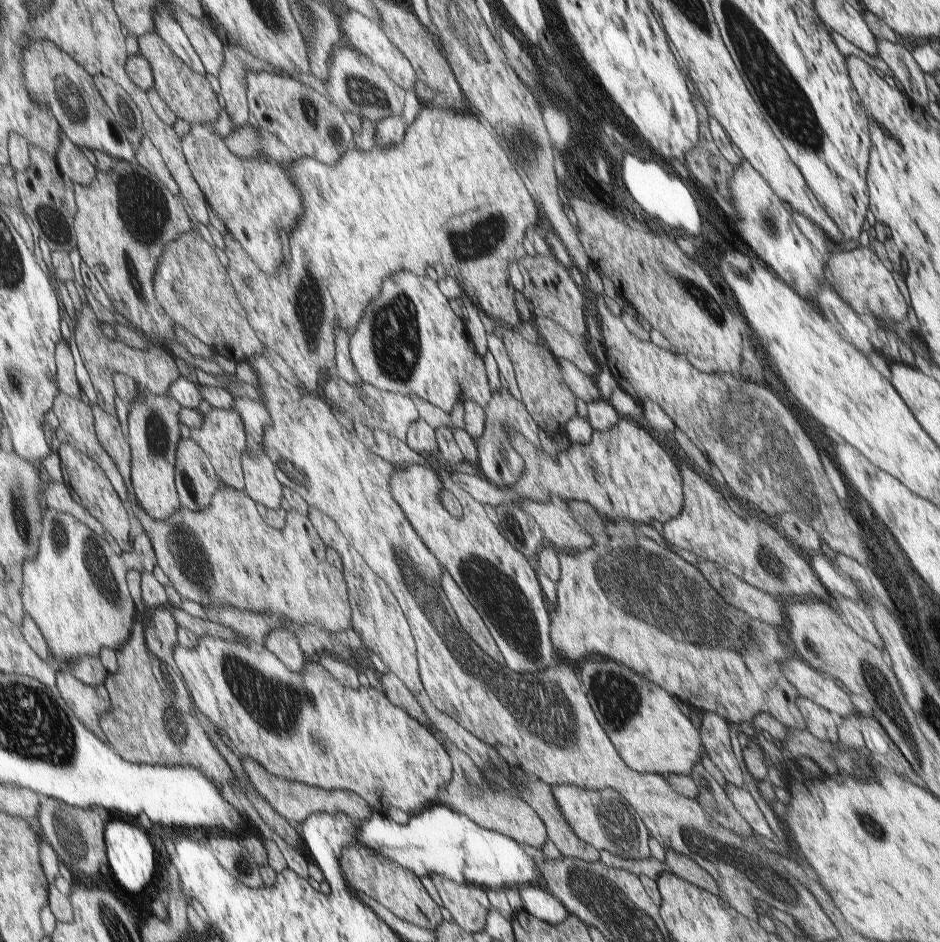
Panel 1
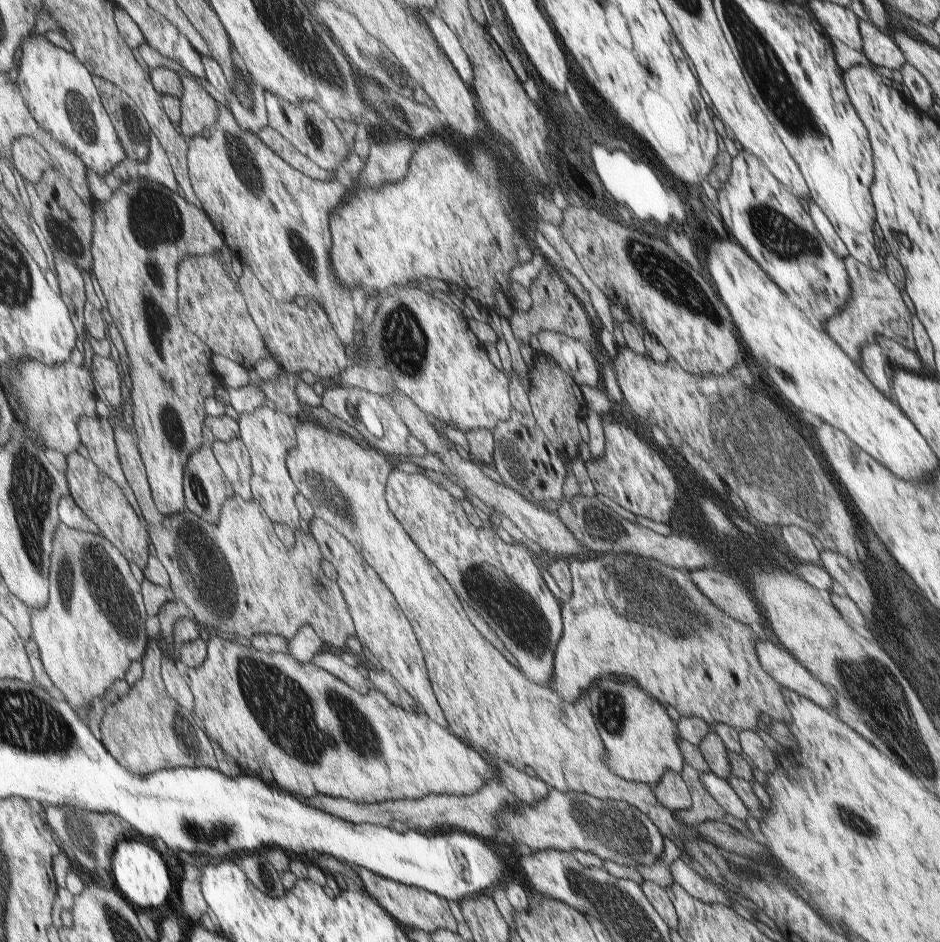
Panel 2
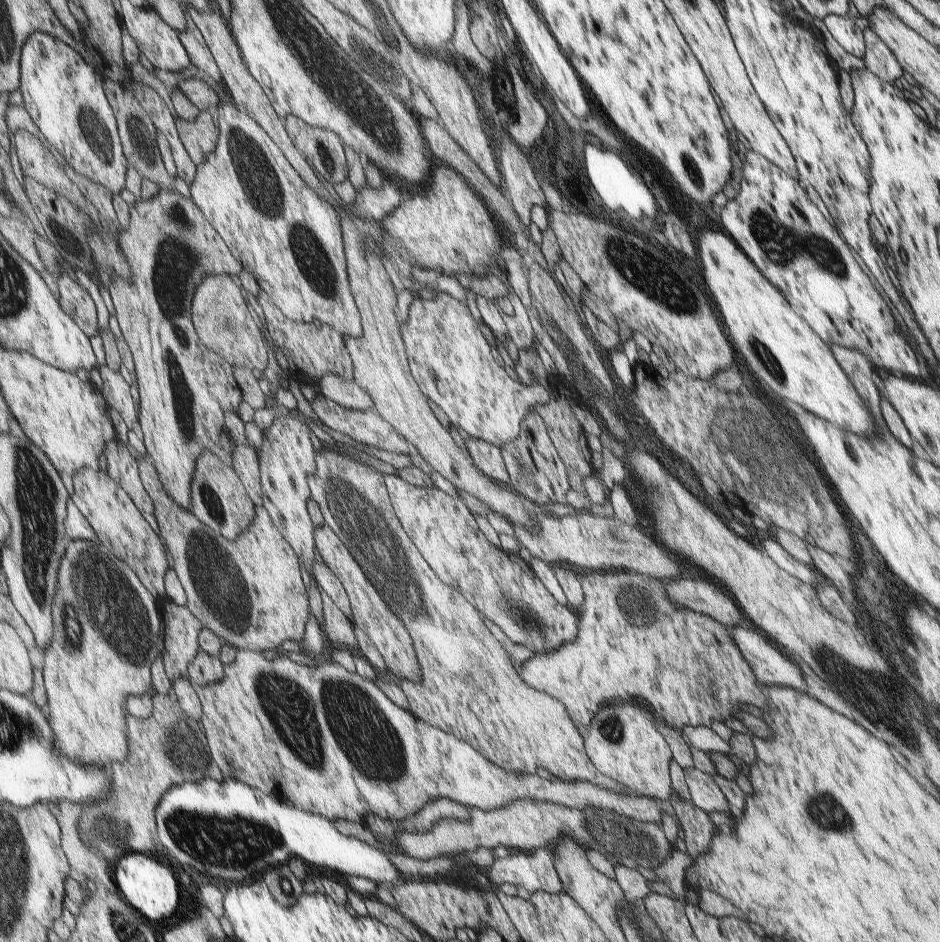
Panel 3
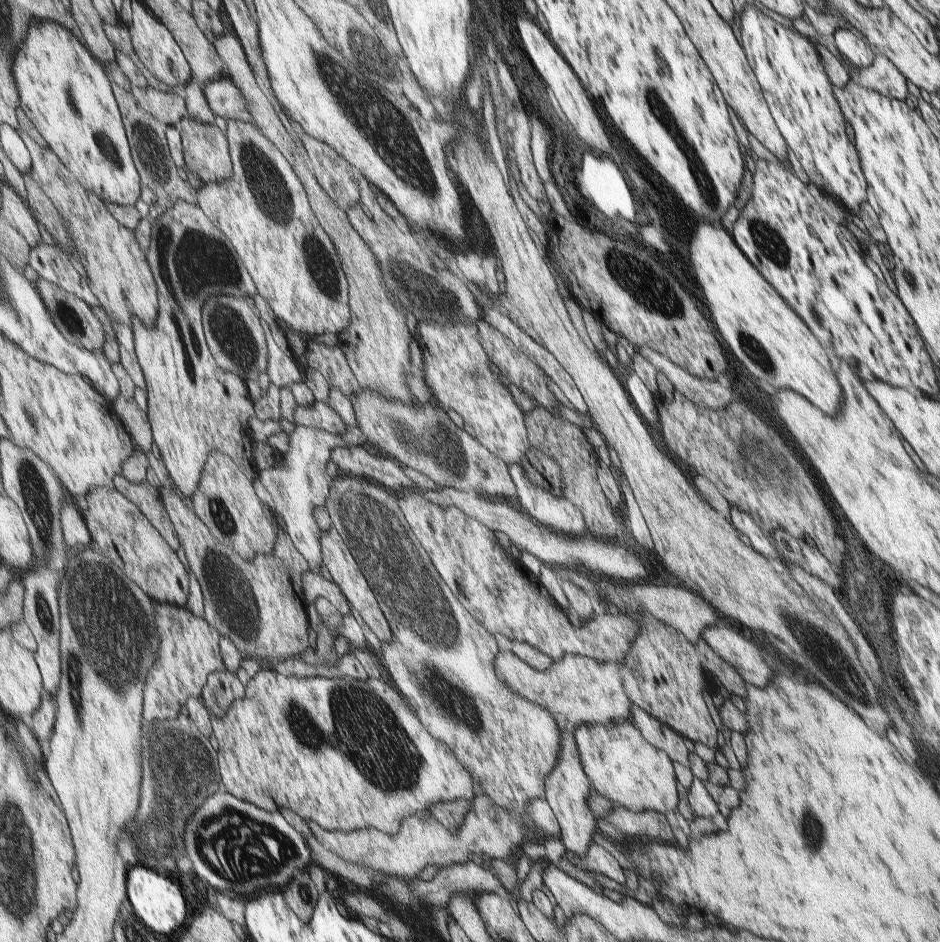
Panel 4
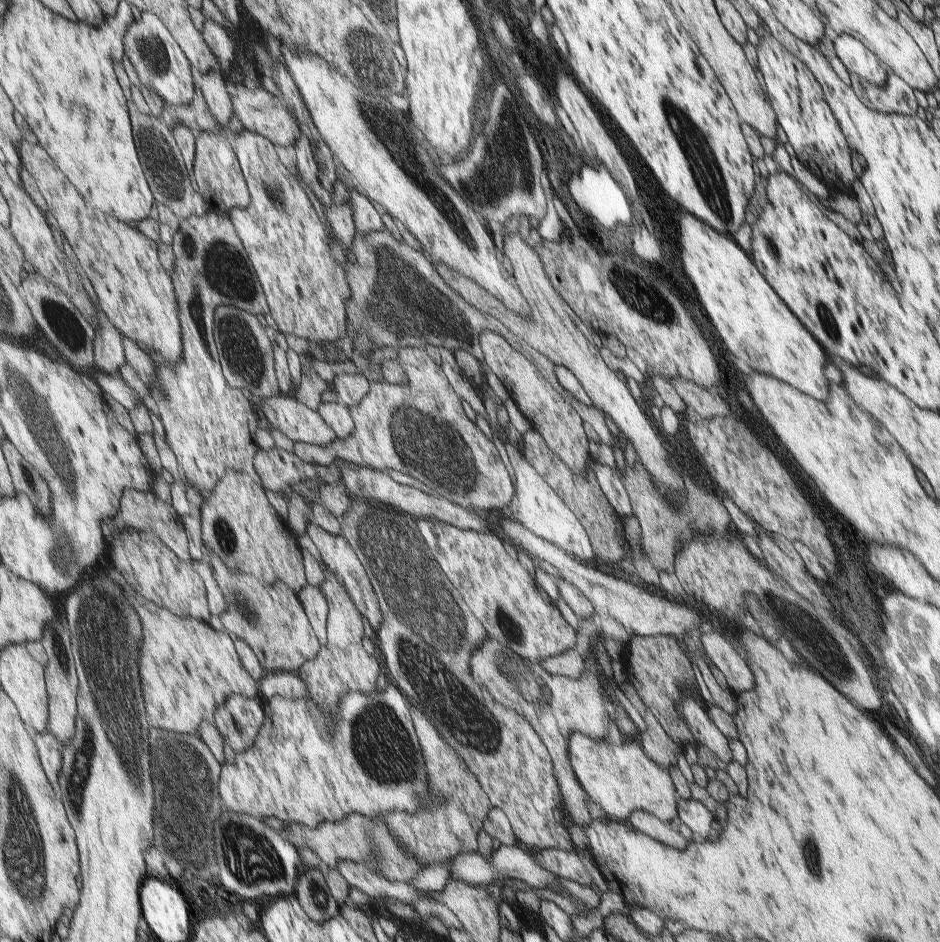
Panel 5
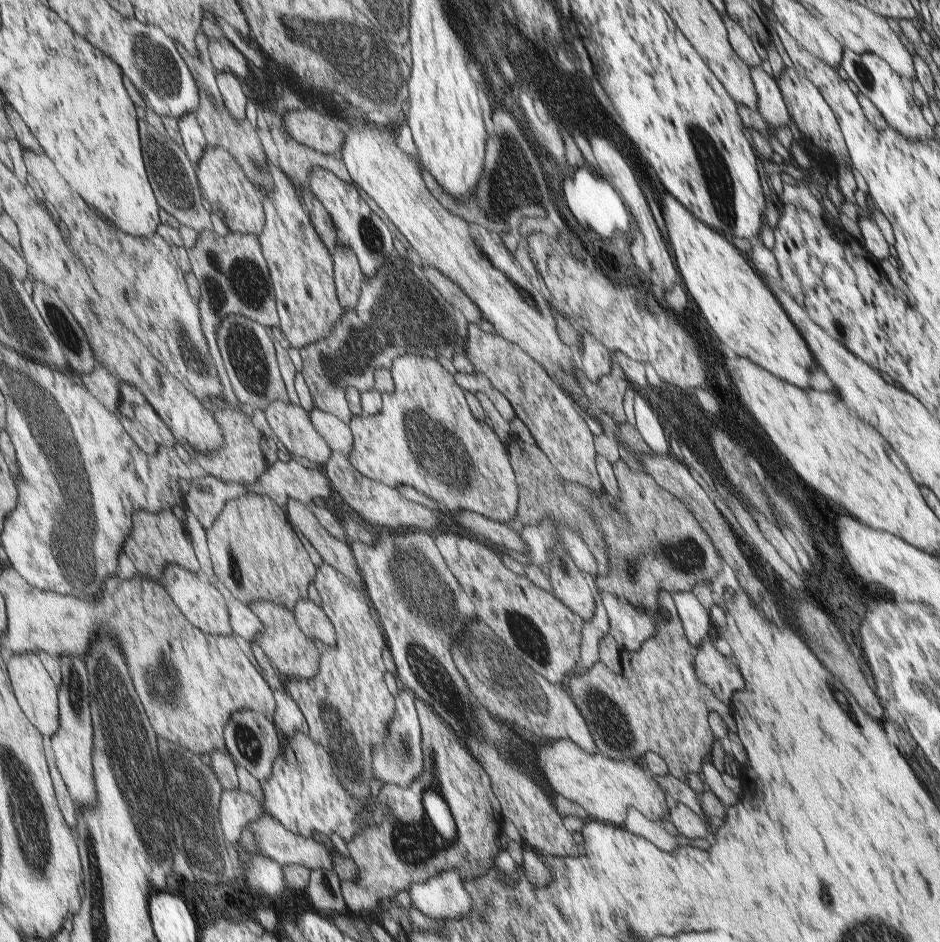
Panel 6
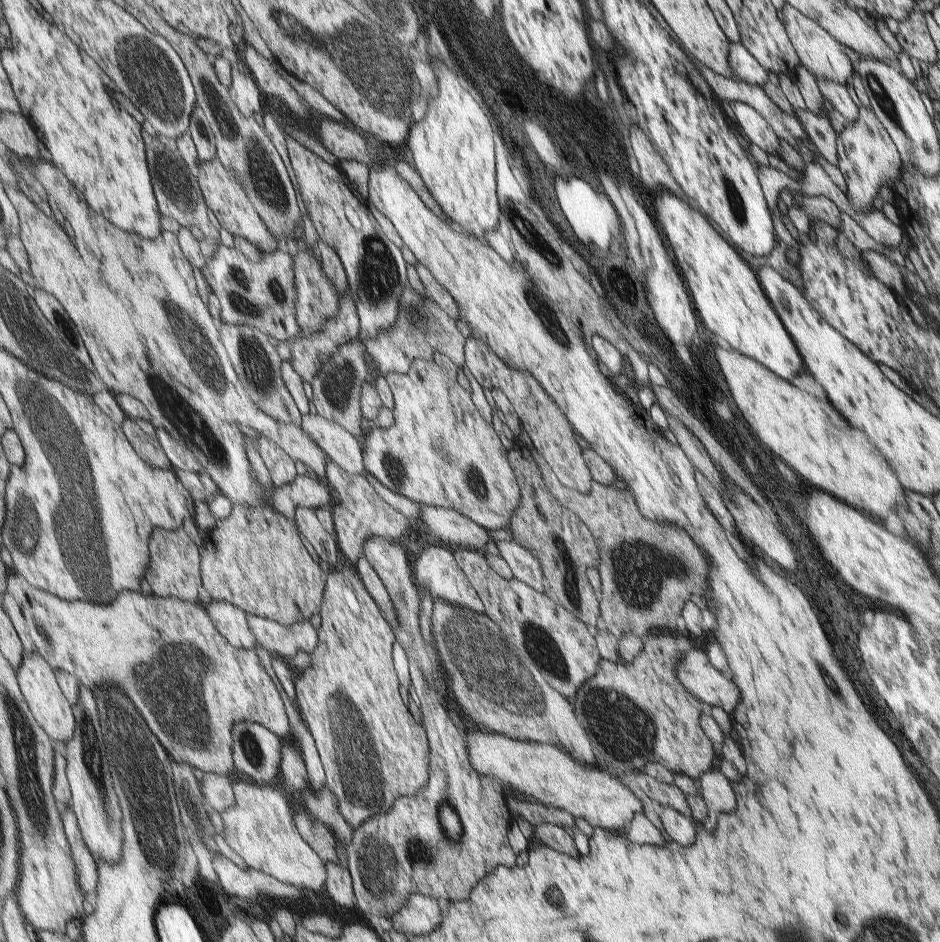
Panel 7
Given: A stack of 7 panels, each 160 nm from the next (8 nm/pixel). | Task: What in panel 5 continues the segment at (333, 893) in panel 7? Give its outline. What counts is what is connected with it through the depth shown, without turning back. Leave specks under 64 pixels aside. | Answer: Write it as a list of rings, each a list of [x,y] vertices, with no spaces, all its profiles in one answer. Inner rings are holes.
[[[323,868],[305,869],[299,876],[295,893],[303,910],[319,923],[331,920],[340,912],[340,904],[337,900],[323,890],[325,883]]]

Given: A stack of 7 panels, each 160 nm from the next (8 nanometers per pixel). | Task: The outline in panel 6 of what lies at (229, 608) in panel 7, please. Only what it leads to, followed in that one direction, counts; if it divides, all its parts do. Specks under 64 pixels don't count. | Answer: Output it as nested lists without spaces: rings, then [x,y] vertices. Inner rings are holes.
[[[169,564],[163,570],[160,583],[165,586],[165,590],[167,590],[173,604],[177,606],[184,618],[191,622],[193,626],[197,626],[197,628],[208,634],[231,636],[234,633],[233,628],[231,628],[227,600],[211,581],[201,582],[191,570],[183,568],[179,564]]]

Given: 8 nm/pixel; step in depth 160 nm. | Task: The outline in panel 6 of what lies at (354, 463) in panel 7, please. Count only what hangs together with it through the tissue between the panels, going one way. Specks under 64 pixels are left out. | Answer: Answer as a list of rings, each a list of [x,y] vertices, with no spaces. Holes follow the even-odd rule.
[[[317,408],[310,412],[310,416],[317,432],[323,436],[324,440],[327,440],[332,451],[341,452],[345,457],[351,454],[353,434],[351,434],[351,428],[349,428],[347,422],[343,422],[335,414],[323,412],[323,410],[317,410]]]

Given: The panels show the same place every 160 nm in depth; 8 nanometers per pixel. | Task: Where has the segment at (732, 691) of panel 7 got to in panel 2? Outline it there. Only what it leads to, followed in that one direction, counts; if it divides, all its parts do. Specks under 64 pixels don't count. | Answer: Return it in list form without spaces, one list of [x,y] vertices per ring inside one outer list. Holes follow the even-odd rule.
[[[757,639],[757,658],[760,666],[781,687],[802,697],[812,699],[817,706],[833,711],[834,699],[819,680],[786,650],[777,648],[766,639]]]

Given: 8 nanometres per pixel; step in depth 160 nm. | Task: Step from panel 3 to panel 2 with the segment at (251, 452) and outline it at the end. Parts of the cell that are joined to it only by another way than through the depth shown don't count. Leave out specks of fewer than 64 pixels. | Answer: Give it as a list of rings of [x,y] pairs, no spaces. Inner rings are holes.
[[[238,437],[232,441],[216,439],[211,446],[215,458],[223,467],[227,478],[230,480],[235,494],[243,500],[253,501],[251,479],[253,476],[252,456]]]

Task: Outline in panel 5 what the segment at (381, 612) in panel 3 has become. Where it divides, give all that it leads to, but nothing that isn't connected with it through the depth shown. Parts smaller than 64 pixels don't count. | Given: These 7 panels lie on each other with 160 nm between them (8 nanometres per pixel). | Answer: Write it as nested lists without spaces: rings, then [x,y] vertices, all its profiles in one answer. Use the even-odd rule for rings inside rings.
[[[315,522],[307,523],[306,532],[319,550],[322,561],[331,571],[334,572],[334,574],[340,579],[340,582],[344,584],[348,590],[348,594],[352,596],[353,602],[355,602],[356,606],[360,608],[360,612],[365,616],[365,618],[369,618],[370,625],[378,630],[382,624],[382,613],[379,600],[365,566],[359,559],[359,556],[357,556],[357,552],[355,552],[351,547],[351,544],[342,535],[334,536],[333,534],[327,533]]]

